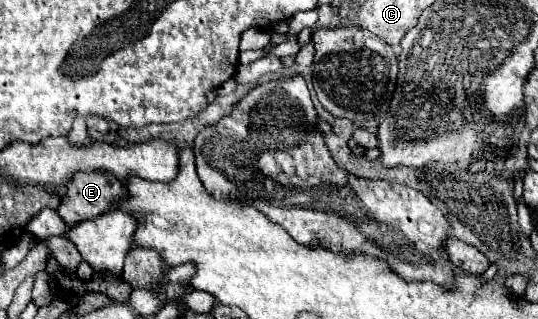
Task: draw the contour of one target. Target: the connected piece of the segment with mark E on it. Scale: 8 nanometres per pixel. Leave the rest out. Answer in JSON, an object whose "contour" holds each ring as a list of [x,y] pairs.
{"contour":[[[75,172],[73,178],[67,184],[65,194],[61,196],[61,204],[57,208],[57,214],[61,220],[69,226],[75,226],[77,222],[97,218],[99,214],[111,210],[111,204],[125,196],[125,186],[109,172]]]}

